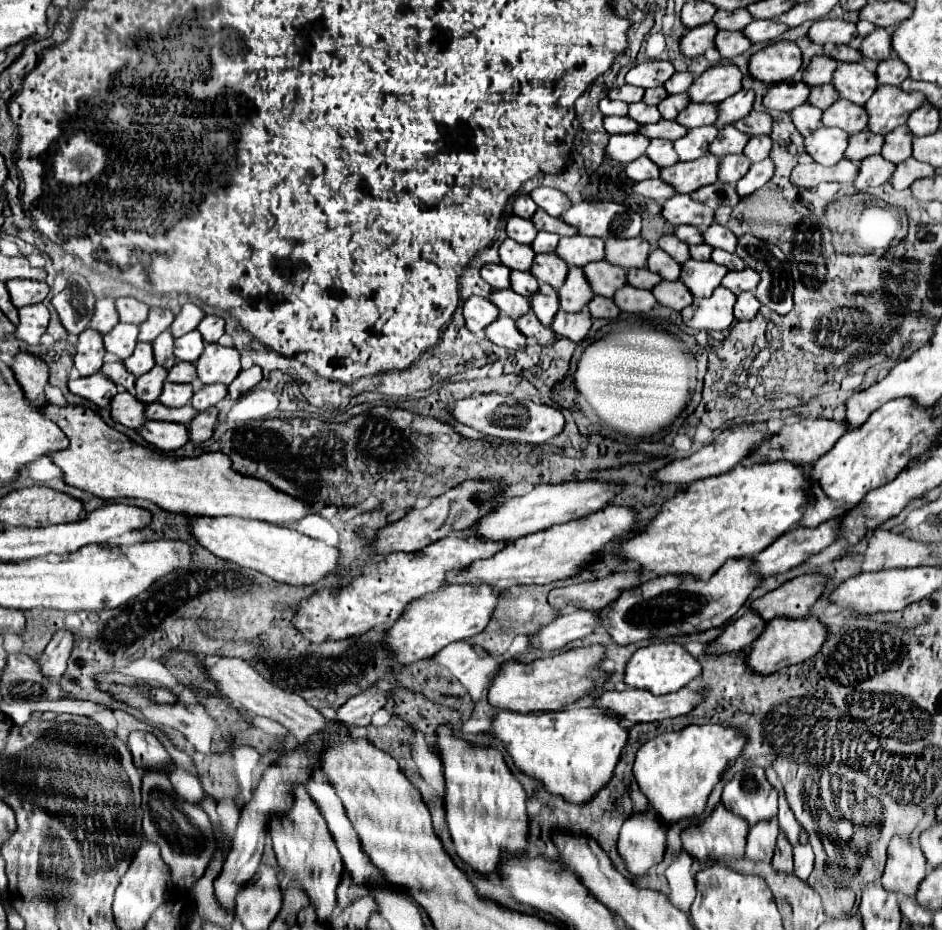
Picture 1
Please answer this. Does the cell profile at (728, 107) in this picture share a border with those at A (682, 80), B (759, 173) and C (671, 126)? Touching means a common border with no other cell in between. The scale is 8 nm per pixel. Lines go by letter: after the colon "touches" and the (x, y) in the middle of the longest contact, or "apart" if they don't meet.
A: apart
B: apart
C: apart

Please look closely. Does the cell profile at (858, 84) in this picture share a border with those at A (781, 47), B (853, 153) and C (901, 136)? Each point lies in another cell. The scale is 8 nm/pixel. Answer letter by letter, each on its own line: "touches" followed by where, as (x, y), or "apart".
A: apart
B: apart
C: apart

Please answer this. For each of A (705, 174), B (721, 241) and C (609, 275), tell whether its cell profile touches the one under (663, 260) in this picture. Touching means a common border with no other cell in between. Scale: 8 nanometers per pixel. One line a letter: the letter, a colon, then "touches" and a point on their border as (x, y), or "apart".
A: apart
B: apart
C: apart

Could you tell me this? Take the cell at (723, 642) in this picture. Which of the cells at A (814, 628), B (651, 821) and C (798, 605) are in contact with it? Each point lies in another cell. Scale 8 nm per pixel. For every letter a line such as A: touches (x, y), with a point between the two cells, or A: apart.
A: touches (758, 634)
B: apart
C: touches (758, 615)

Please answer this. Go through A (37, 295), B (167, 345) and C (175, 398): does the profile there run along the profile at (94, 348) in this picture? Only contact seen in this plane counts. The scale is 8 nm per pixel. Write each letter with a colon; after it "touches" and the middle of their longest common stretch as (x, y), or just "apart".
A: apart
B: apart
C: apart

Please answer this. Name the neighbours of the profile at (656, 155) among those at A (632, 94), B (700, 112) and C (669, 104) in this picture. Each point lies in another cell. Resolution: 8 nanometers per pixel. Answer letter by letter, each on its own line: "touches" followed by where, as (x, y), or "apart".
A: apart
B: apart
C: apart

